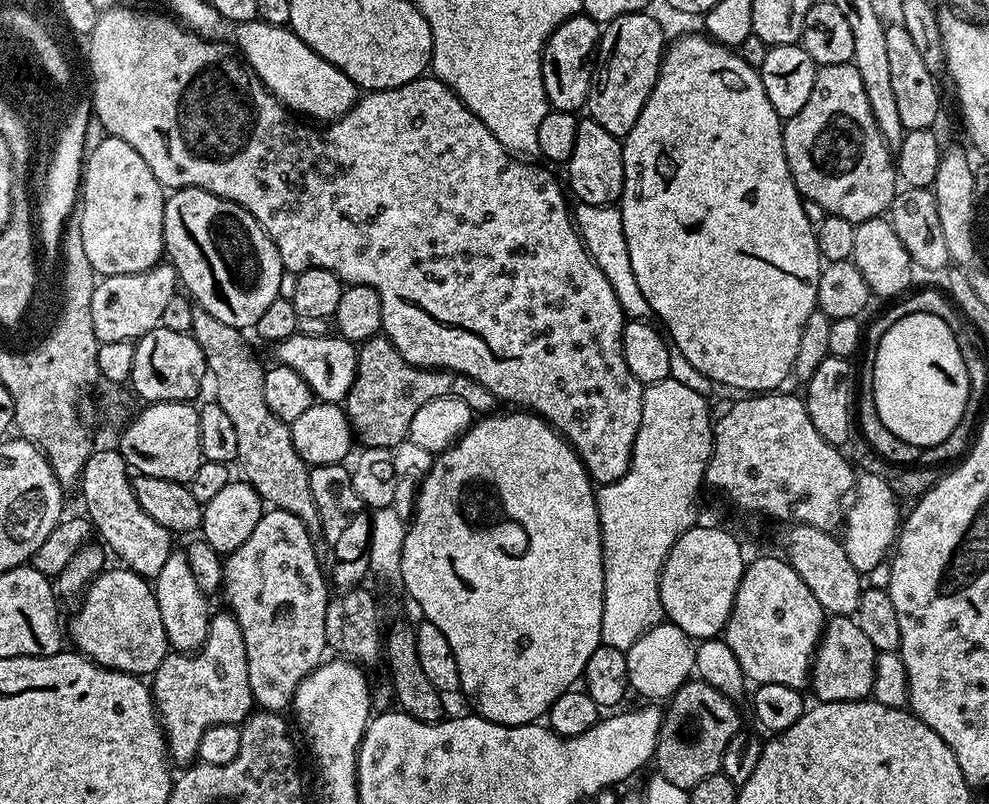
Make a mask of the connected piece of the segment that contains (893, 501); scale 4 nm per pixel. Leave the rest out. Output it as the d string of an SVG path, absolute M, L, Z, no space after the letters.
M872 472L861 475L842 516L842 543L850 562L854 562L854 570L862 574L874 571L879 566L880 559L893 551L901 527L901 505L892 493L891 483Z

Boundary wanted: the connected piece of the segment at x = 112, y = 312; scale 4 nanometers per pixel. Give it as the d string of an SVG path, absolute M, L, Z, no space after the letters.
M171 263L155 264L150 270L138 274L105 276L97 283L94 298L90 298L90 318L94 334L100 344L106 342L137 341L150 330L154 330L162 318L166 302L177 295L178 277Z

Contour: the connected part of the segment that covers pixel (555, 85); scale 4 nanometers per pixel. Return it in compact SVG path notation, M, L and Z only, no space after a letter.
M583 14L572 16L552 31L542 54L542 82L546 86L549 109L579 113L587 105L601 35L601 25Z

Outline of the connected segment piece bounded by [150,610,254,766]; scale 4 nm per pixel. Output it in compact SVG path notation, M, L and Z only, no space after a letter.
M221 610L209 619L208 637L204 639L202 651L201 656L180 650L169 651L150 676L152 698L156 701L160 726L168 742L168 754L180 766L191 765L197 759L198 742L202 742L202 734L210 726L243 725L254 711L246 642L240 624L231 612Z

